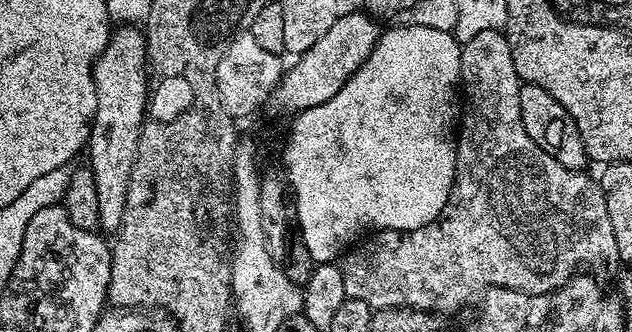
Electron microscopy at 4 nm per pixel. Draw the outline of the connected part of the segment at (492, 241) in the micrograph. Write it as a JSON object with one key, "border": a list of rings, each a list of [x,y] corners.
{"border":[[[503,30],[480,32],[473,39],[462,43],[461,49],[461,129],[458,131],[455,147],[455,179],[445,208],[439,213],[439,218],[430,222],[428,226],[416,230],[381,230],[372,233],[366,241],[356,245],[341,262],[348,298],[363,300],[375,310],[392,310],[394,306],[408,306],[410,310],[426,310],[436,316],[455,314],[462,306],[469,305],[471,301],[474,303],[492,286],[520,290],[522,294],[552,294],[576,277],[578,270],[575,269],[578,266],[595,266],[598,262],[607,262],[610,258],[616,257],[613,226],[598,181],[594,177],[591,179],[583,170],[570,170],[565,168],[565,164],[557,164],[557,160],[553,160],[549,152],[545,152],[536,142],[529,140],[529,132],[525,132],[525,124],[521,124],[521,79],[513,64],[513,52],[506,33]]]}

